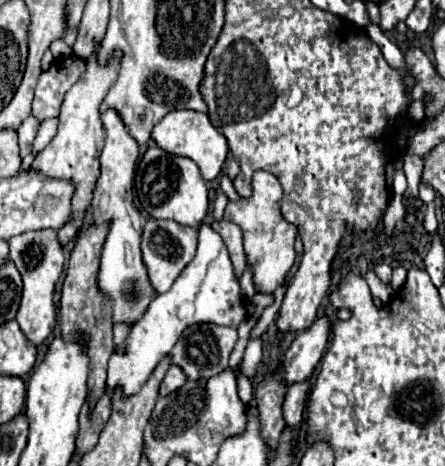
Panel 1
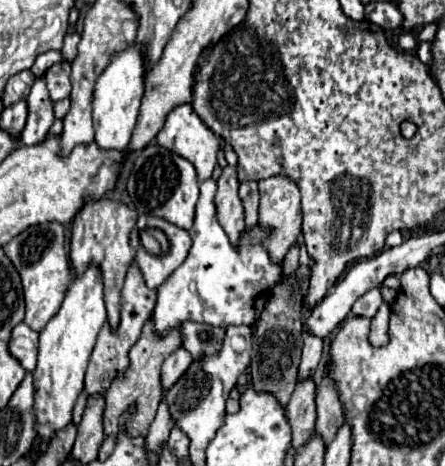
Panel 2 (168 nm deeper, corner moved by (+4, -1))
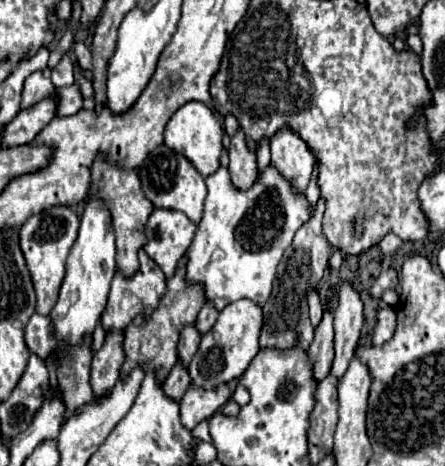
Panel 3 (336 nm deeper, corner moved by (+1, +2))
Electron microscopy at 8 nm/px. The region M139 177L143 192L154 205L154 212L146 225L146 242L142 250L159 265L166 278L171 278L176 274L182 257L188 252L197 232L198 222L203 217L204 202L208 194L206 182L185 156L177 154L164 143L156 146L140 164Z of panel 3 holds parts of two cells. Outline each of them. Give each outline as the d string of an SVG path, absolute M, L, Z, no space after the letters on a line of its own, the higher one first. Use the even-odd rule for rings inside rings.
M164 143L160 144L140 164L139 177L142 190L146 193L147 199L153 203L154 209L180 210L194 224L201 221L208 190L203 176L199 174L185 156L177 154L177 152L165 146Z
M164 208L154 209L145 229L146 242L142 246L146 254L152 258L159 268L161 268L166 278L171 278L176 274L178 265L182 257L188 252L191 246L195 233L197 232L198 224L194 224L190 218L180 210L167 210Z

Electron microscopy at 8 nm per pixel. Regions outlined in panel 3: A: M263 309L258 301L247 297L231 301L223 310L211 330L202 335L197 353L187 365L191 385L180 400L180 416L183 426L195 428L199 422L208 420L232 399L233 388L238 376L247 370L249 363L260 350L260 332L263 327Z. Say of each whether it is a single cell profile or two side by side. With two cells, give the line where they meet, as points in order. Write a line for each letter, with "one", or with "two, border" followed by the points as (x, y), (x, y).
A: two, border (191, 383), (199, 384), (203, 387), (212, 387), (221, 382), (231, 384)

